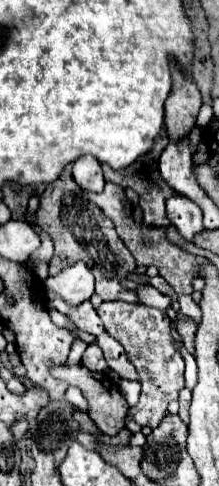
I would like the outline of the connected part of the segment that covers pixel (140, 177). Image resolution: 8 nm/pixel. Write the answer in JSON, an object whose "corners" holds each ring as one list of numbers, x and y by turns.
{"corners":[[165,131,157,137,157,145,141,157,135,165,127,169,111,169,109,165,103,165,103,175,105,181,121,185,121,187,131,187,139,193,141,199,141,209,143,209,143,219,149,227,167,227,169,219,165,215,165,201,171,197,175,191,161,181,161,175,157,173,157,161,161,151,167,147,169,139,165,137]]}

